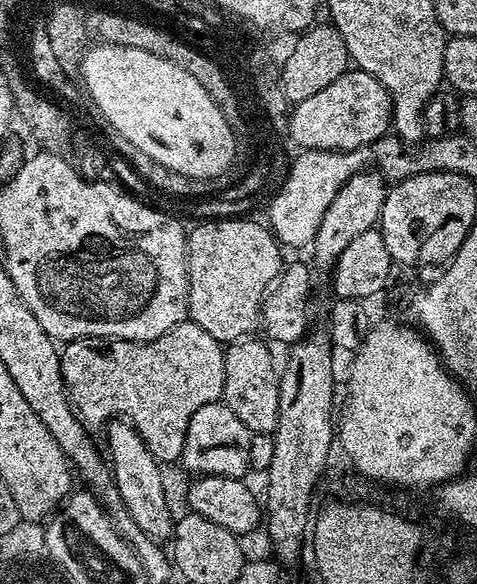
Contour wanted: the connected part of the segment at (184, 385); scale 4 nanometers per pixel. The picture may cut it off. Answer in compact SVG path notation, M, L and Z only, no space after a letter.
M188 318L155 340L68 340L62 345L59 365L80 420L91 426L106 425L112 418L129 421L156 460L167 465L182 457L193 414L201 406L222 401L224 351L213 334Z

